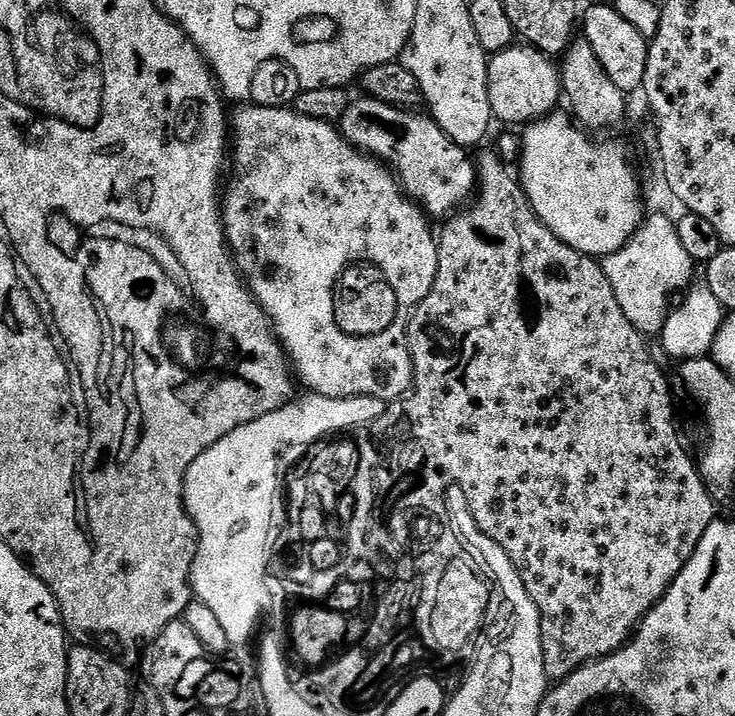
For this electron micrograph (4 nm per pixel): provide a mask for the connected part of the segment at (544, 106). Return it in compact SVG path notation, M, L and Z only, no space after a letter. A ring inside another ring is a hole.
M524 42L495 53L488 61L488 93L492 115L504 124L527 126L533 120L550 116L562 100L560 70L557 61Z

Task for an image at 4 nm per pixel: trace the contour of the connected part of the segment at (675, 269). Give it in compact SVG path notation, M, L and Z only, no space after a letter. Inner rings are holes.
M652 213L622 250L601 257L600 261L603 273L618 299L618 306L622 307L631 325L646 338L659 337L670 311L670 296L691 285L690 280L696 268L696 261L690 258L679 241L675 219Z

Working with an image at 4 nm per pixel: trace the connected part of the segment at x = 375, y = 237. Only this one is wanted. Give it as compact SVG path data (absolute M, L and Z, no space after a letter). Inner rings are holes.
M251 102L245 103L237 112L233 111L230 116L230 175L226 180L226 187L222 192L222 219L224 221L224 234L228 241L228 251L232 253L232 259L236 261L236 271L240 273L245 284L248 285L249 290L254 294L254 298L259 302L259 304L264 308L264 313L272 319L272 326L276 330L276 335L281 344L284 346L285 352L288 353L290 357L290 363L294 369L295 375L305 384L307 391L309 393L325 396L326 398L354 398L355 396L365 396L366 398L378 398L385 402L391 402L391 400L396 400L399 396L407 397L409 395L410 389L412 388L412 359L410 358L410 350L408 349L408 334L407 331L400 330L397 336L389 335L387 337L388 344L380 344L384 342L373 342L372 340L360 340L357 336L347 336L345 332L342 331L340 327L336 324L336 319L334 318L334 302L332 301L332 294L336 291L336 282L339 280L342 273L344 273L345 268L355 265L357 262L367 262L369 265L375 266L382 273L385 282L396 292L396 297L398 298L398 306L401 310L411 310L417 308L422 302L422 298L426 298L426 294L430 294L430 290L434 286L434 278L438 274L438 240L434 235L434 228L432 228L428 223L430 223L429 217L426 215L423 208L412 199L411 196L405 194L395 175L381 161L377 160L376 157L367 155L360 151L359 148L355 148L354 145L344 137L344 133L340 131L339 127L335 123L328 123L326 121L319 121L318 118L304 117L302 114L296 112L291 107L280 108L280 109L266 109L260 108L258 105Z

